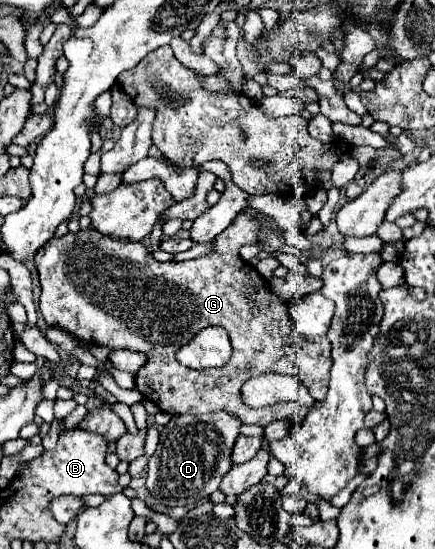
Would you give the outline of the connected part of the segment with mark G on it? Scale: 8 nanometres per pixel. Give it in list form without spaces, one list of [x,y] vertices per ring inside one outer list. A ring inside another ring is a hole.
[[[238,213],[232,221],[232,225],[228,225],[226,231],[222,231],[218,237],[216,237],[216,243],[214,243],[214,249],[212,253],[208,255],[202,255],[198,259],[190,259],[190,261],[182,261],[182,263],[174,263],[174,261],[168,261],[168,263],[160,263],[156,261],[150,251],[142,245],[142,243],[134,243],[134,241],[124,241],[124,239],[114,239],[114,237],[104,237],[100,235],[96,229],[80,229],[78,233],[66,233],[64,237],[52,237],[52,241],[48,241],[48,245],[44,245],[44,249],[40,249],[40,253],[36,253],[34,257],[34,263],[38,267],[38,275],[40,275],[40,283],[42,283],[42,295],[40,295],[40,311],[42,311],[42,317],[44,321],[50,325],[50,327],[60,327],[64,331],[68,331],[70,335],[74,335],[78,341],[84,341],[84,343],[94,343],[94,345],[106,345],[106,347],[122,347],[122,349],[130,349],[130,351],[142,351],[148,361],[142,365],[142,369],[136,373],[136,389],[146,397],[150,399],[152,403],[158,405],[160,411],[164,413],[170,413],[170,415],[180,415],[180,413],[190,413],[190,415],[202,415],[202,413],[208,413],[208,411],[228,411],[228,413],[234,413],[242,423],[246,425],[270,425],[272,421],[278,421],[278,419],[288,419],[292,417],[296,411],[298,411],[298,405],[296,403],[278,403],[278,405],[272,405],[272,407],[264,407],[264,409],[252,409],[252,407],[246,407],[242,397],[240,397],[240,387],[254,375],[262,375],[262,373],[284,373],[284,375],[292,375],[296,377],[312,395],[314,401],[322,401],[326,397],[326,389],[328,389],[328,377],[330,377],[330,367],[332,367],[332,357],[330,357],[330,341],[326,337],[300,337],[296,333],[296,329],[292,329],[292,317],[288,317],[288,303],[286,301],[280,301],[280,297],[274,297],[274,293],[268,289],[268,283],[266,279],[250,265],[246,263],[242,257],[240,257],[240,247],[242,245],[248,245],[248,243],[258,243],[258,233],[260,233],[260,221],[250,215],[250,213]],[[208,326],[221,326],[228,331],[230,335],[230,343],[232,343],[232,357],[228,359],[226,365],[222,367],[212,367],[212,369],[188,369],[188,367],[182,367],[178,361],[176,361],[176,351],[180,349],[180,346],[189,342],[192,337],[195,336],[200,330]]]

